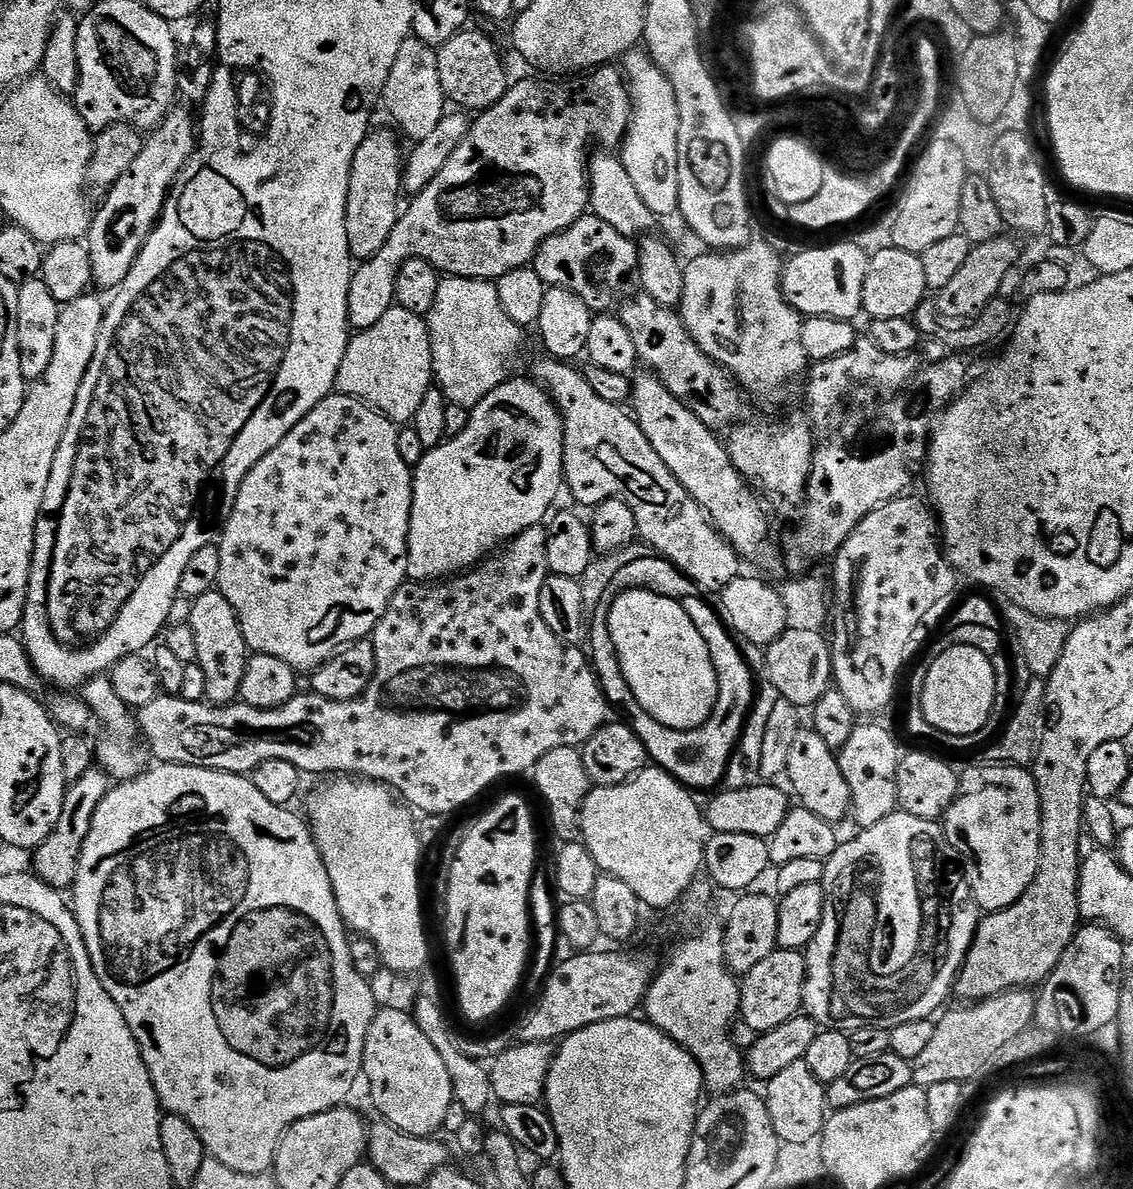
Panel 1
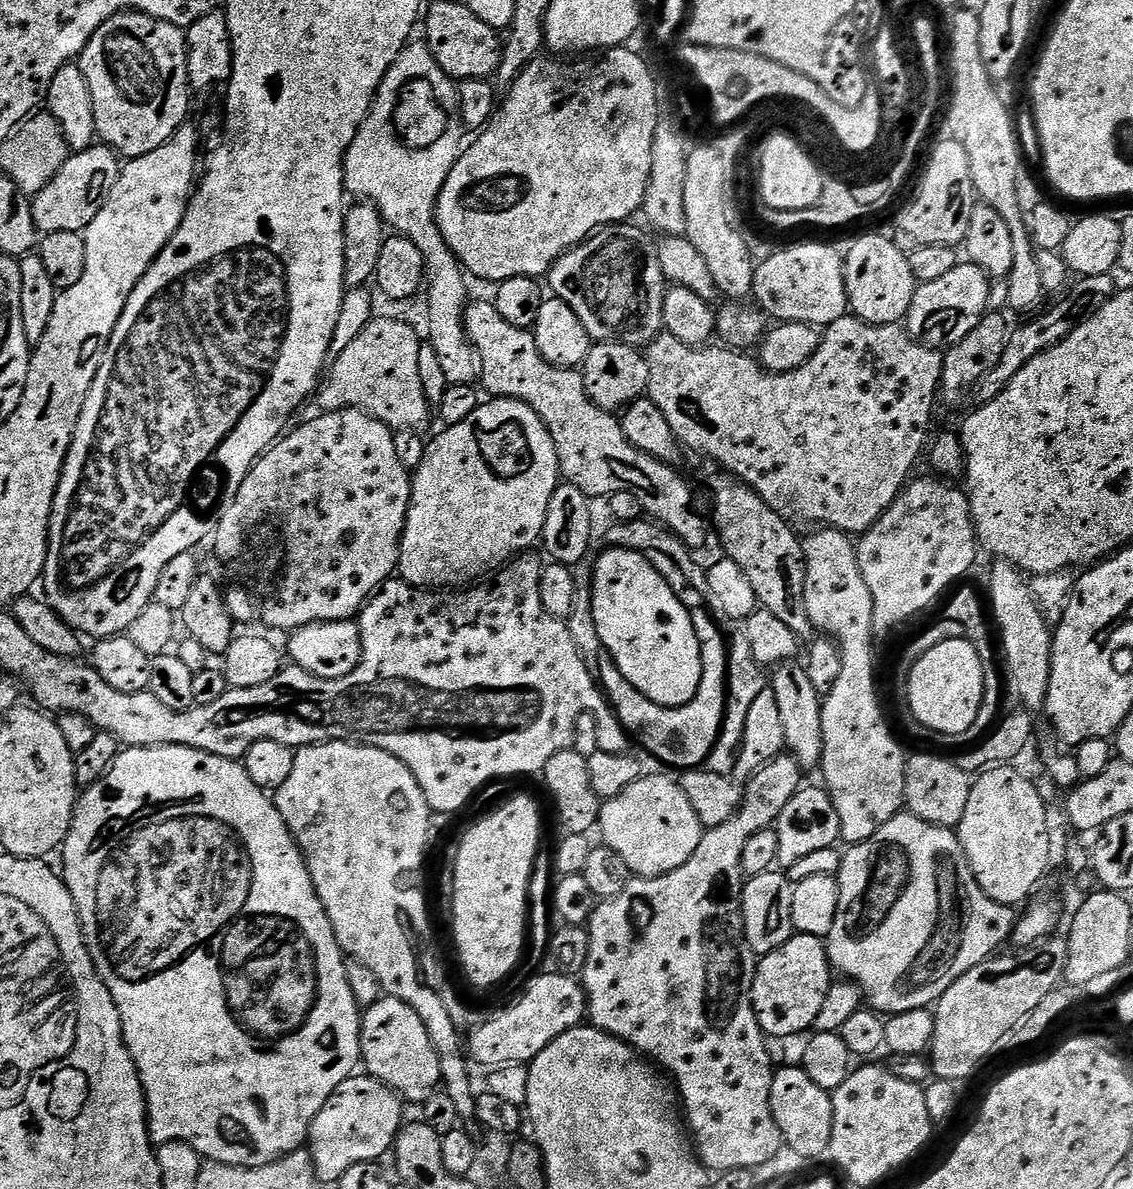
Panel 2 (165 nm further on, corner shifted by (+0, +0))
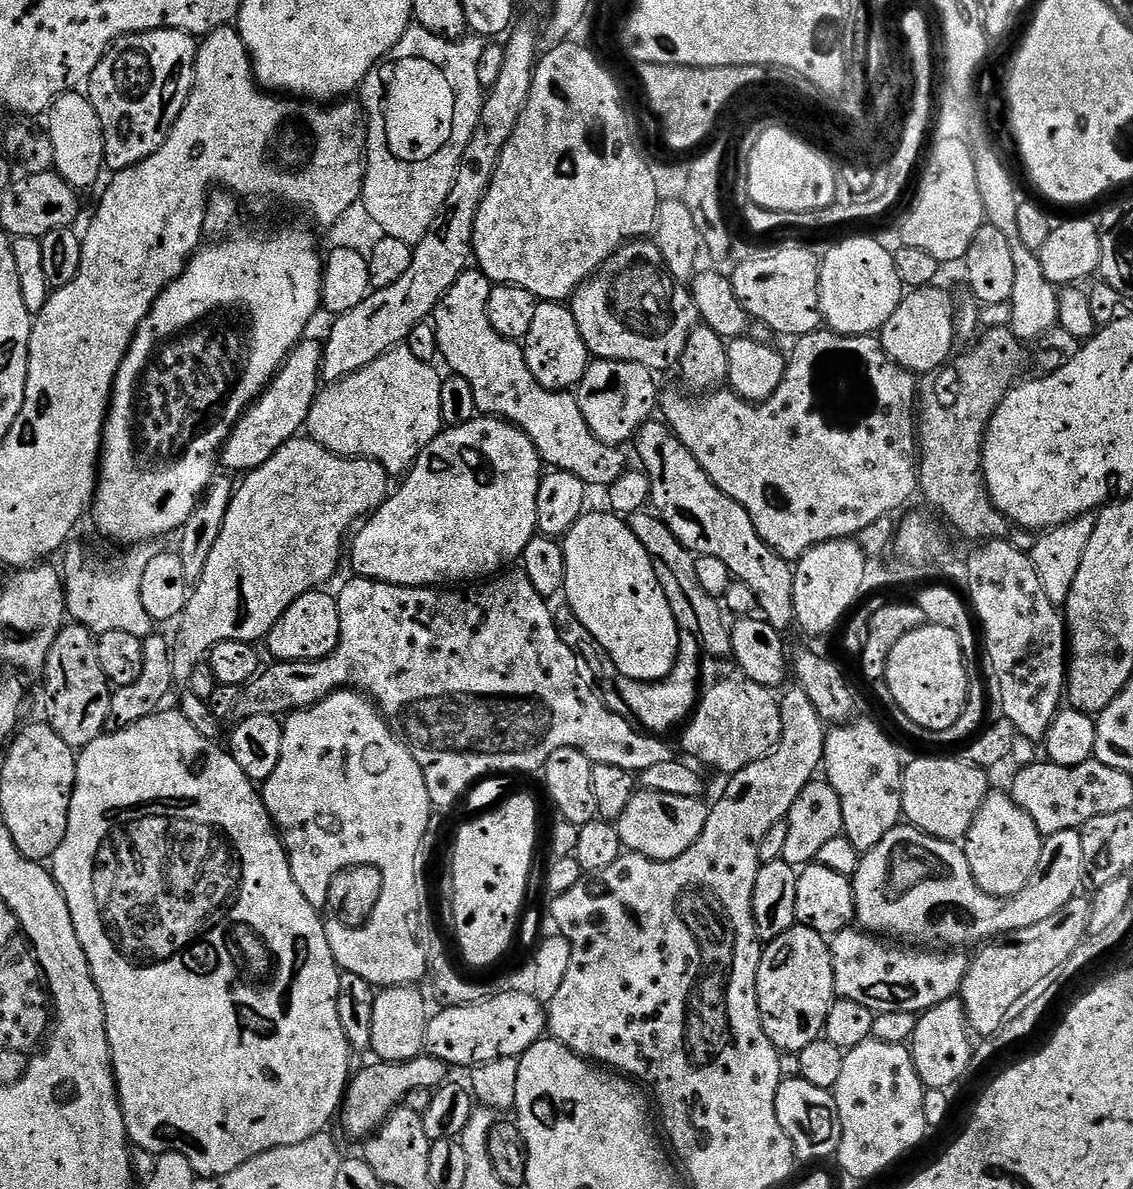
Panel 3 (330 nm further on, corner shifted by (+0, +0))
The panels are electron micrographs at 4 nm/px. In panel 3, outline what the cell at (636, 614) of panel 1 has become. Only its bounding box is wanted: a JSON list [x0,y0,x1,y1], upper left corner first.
[562,510,681,680]

